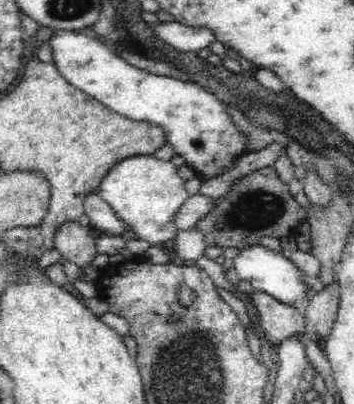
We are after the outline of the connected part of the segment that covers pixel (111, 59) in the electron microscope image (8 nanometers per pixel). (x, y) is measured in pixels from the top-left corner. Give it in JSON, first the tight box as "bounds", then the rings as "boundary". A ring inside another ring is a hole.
{"bounds":[48,30,246,179],"boundary":[[[55,30],[48,42],[52,48],[52,63],[69,85],[96,99],[116,115],[162,128],[164,140],[199,176],[210,179],[218,176],[245,155],[246,137],[227,118],[224,105],[200,84],[136,68],[79,30]]]}

